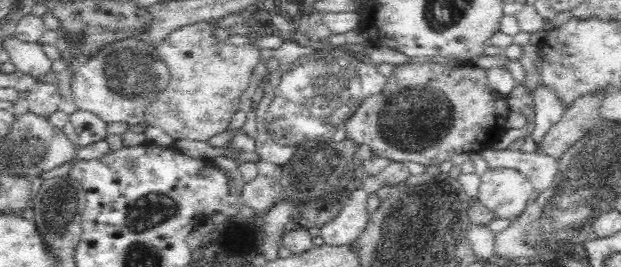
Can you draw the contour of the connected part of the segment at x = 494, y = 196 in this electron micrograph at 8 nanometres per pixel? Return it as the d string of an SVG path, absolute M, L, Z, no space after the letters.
M488 167L481 175L479 202L490 207L498 216L514 220L527 207L527 201L534 192L528 179L516 169L510 167Z

